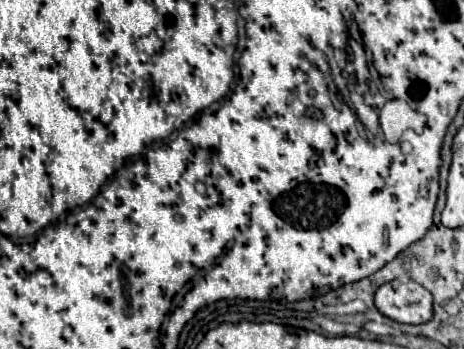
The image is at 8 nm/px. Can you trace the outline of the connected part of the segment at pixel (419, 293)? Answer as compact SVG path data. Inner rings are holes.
M391 280L379 286L375 306L387 318L405 324L421 324L433 316L431 292L413 280Z

